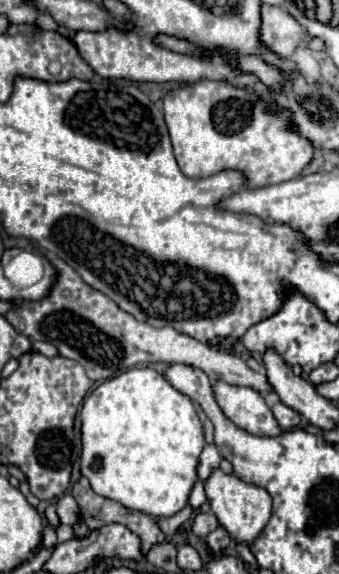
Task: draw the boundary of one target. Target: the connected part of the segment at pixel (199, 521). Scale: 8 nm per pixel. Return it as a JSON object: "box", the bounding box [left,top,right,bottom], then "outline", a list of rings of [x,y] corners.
{"box":[192,511,218,537],"outline":[[[198,511],[192,523],[192,531],[200,537],[206,537],[210,531],[214,531],[218,527],[218,519],[214,513],[210,511]]]}

